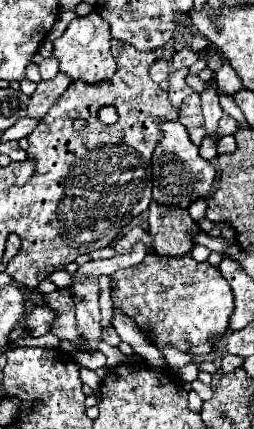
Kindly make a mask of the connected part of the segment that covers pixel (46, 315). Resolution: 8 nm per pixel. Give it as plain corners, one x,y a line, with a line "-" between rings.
39,305
25,317
25,327
31,329
33,337
39,337
39,335
47,335
51,331
53,321
55,321
55,311
47,305

